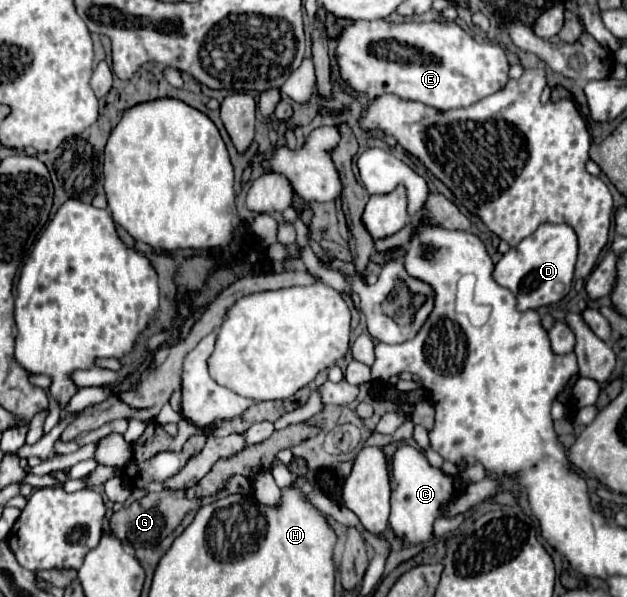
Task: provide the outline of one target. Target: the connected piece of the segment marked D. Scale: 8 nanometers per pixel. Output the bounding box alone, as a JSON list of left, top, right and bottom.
[493,224,577,310]

